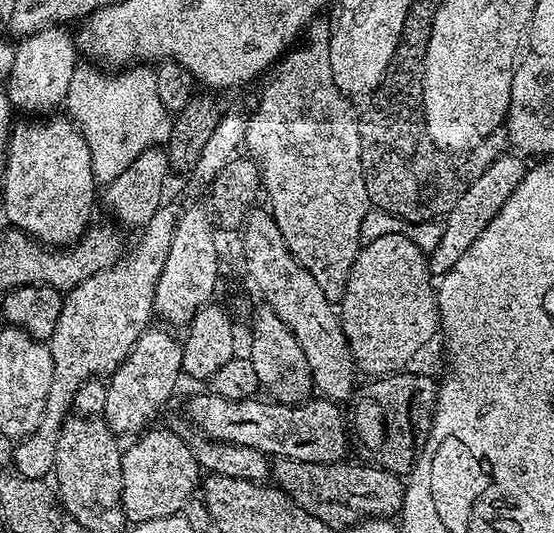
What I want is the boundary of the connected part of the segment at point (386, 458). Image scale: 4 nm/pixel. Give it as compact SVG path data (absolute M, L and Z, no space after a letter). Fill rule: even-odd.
M402 369L394 374L374 378L366 387L358 386L352 396L353 408L347 411L347 423L351 428L355 443L365 450L370 464L380 467L382 471L390 471L398 477L408 476L413 466L417 464L417 457L425 445L425 437L433 427L433 413L437 410L438 380L429 375L416 375L413 369Z

